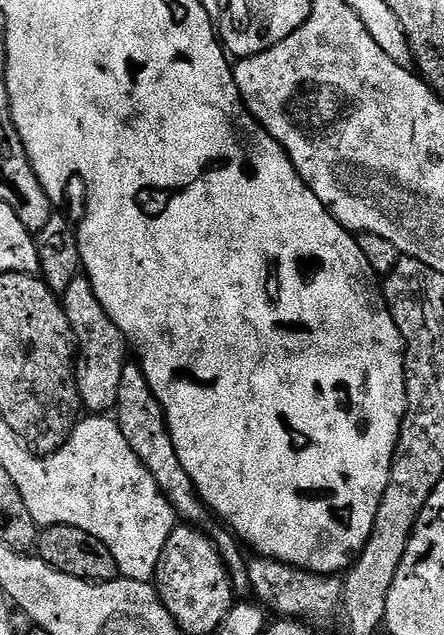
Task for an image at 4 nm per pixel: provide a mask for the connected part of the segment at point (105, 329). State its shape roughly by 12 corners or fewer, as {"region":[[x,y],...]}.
{"region":[[86,277],[62,292],[88,413],[116,406],[124,334]]}

